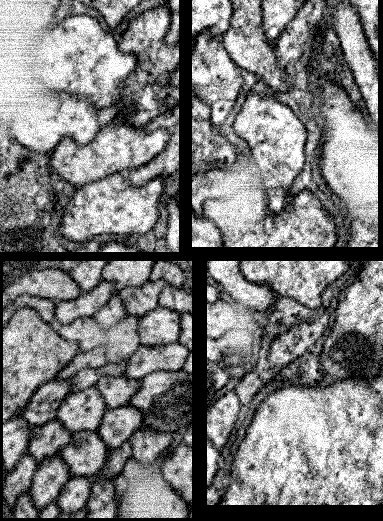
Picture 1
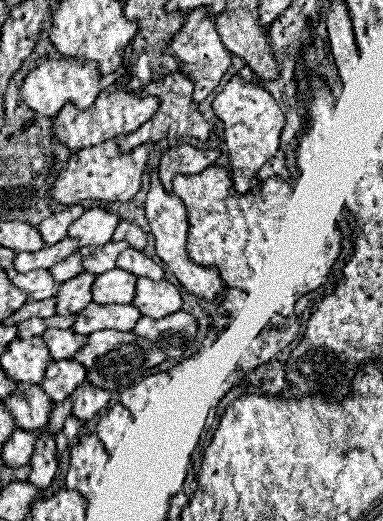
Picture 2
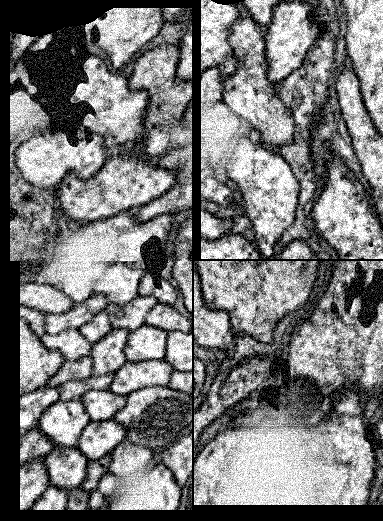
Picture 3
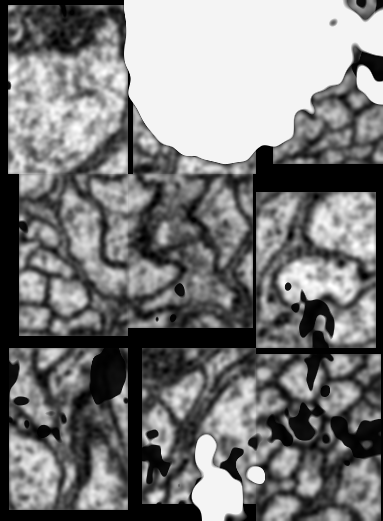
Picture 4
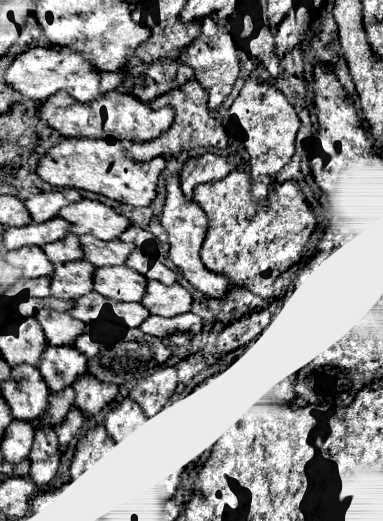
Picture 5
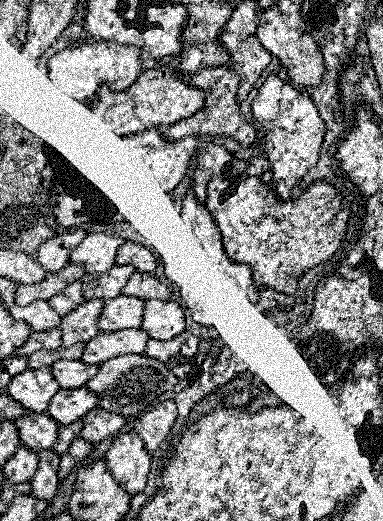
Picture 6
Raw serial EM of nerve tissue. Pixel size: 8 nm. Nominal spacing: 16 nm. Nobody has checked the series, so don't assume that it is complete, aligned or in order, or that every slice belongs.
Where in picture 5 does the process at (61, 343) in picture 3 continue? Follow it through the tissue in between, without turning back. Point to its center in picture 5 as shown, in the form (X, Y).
(32, 259)

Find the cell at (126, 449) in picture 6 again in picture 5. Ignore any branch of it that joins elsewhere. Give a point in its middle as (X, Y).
(127, 424)

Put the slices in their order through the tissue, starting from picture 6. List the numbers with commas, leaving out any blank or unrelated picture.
6, 3, 4, 2, 1, 5

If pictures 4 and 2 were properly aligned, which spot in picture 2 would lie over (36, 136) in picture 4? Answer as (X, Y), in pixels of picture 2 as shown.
(305, 491)

